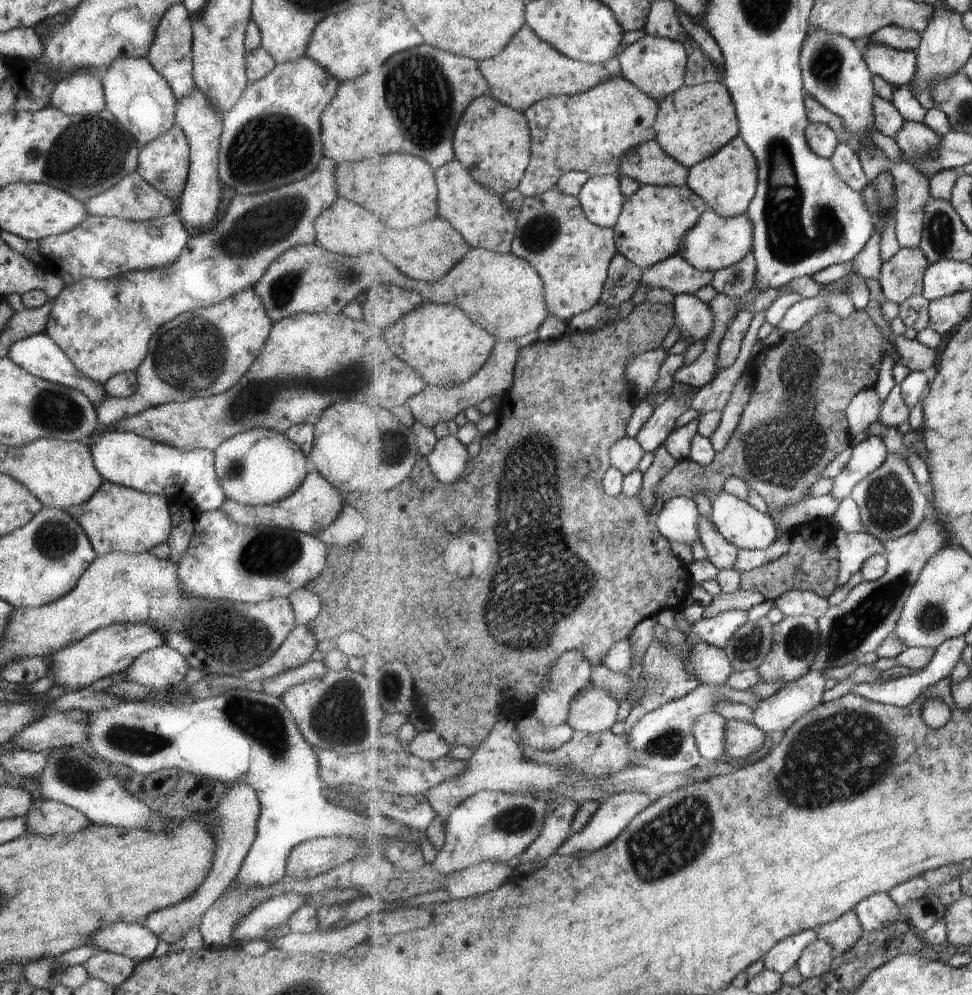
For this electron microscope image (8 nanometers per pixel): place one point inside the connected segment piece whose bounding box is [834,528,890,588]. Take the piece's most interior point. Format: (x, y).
(854, 547)

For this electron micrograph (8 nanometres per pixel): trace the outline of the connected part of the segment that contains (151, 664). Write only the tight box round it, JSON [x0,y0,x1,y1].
[121,645,189,688]

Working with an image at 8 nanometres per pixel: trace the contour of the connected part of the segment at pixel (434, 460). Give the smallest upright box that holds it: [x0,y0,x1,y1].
[425,435,469,484]

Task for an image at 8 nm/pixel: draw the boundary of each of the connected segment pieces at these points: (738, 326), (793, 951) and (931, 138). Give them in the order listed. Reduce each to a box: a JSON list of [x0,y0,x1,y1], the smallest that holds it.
[[718,311,754,370],[764,929,819,974],[895,121,941,162]]

